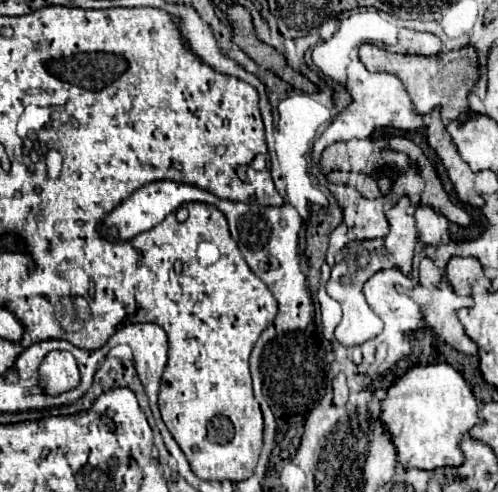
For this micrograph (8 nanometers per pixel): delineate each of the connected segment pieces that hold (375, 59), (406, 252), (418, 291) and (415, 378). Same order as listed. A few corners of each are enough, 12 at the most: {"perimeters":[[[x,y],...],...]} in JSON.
{"perimeters":[[[472,44],[438,56],[360,46],[368,70],[400,76],[418,114],[464,104],[478,80]],[[408,196],[388,210],[390,232],[350,242],[326,284],[342,306],[336,340],[382,332],[360,294],[378,270],[412,272],[418,242]],[[452,286],[406,290],[448,346],[478,354],[456,310],[474,306]],[[414,366],[382,400],[398,462],[460,466],[478,400],[454,366]]]}

